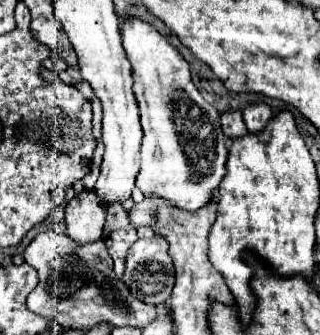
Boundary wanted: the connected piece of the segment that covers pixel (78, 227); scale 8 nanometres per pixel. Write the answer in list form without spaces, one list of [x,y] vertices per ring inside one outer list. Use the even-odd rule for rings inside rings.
[[[83,190],[67,204],[65,234],[81,246],[101,240],[105,212],[107,212],[105,206],[97,202],[95,192]]]

